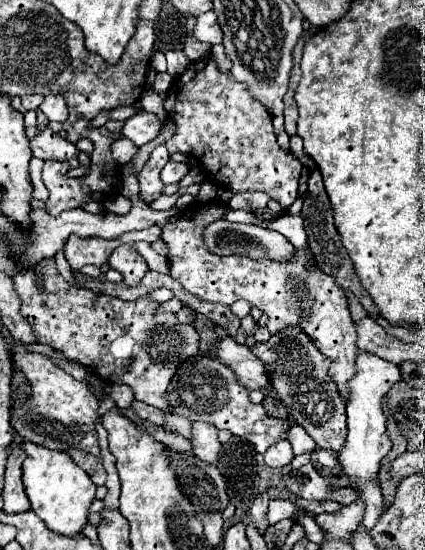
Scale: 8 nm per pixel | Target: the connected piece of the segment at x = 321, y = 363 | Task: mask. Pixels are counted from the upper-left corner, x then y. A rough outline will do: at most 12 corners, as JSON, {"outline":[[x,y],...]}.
{"outline":[[300,328],[252,352],[320,448],[346,442],[330,360]]}

